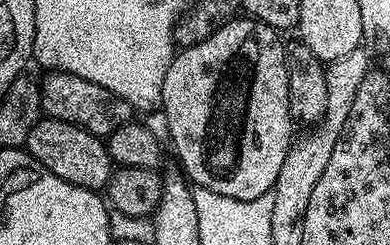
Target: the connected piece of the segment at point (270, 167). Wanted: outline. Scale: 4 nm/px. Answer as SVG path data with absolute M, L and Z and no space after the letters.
M232 19L219 26L206 39L195 45L180 48L171 58L171 66L165 75L163 84L163 103L161 113L167 116L167 129L171 132L171 141L175 144L175 153L179 156L182 172L198 188L217 191L217 195L229 195L233 199L257 199L261 195L272 192L277 183L277 175L281 175L281 163L285 163L285 155L291 149L293 118L289 107L289 75L287 74L287 51L284 42L279 42L280 34L258 19L239 21Z

